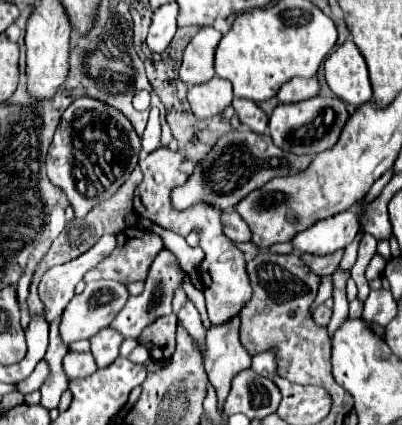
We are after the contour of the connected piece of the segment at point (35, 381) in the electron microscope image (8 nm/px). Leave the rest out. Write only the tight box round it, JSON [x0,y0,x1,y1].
[17,361,49,393]

